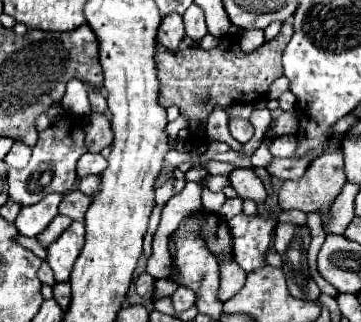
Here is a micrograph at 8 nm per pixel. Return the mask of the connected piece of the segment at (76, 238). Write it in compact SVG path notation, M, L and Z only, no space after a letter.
M73 221L59 235L59 239L49 245L45 261L53 269L55 281L69 281L69 273L83 249L83 243L85 243L85 225L79 221Z

